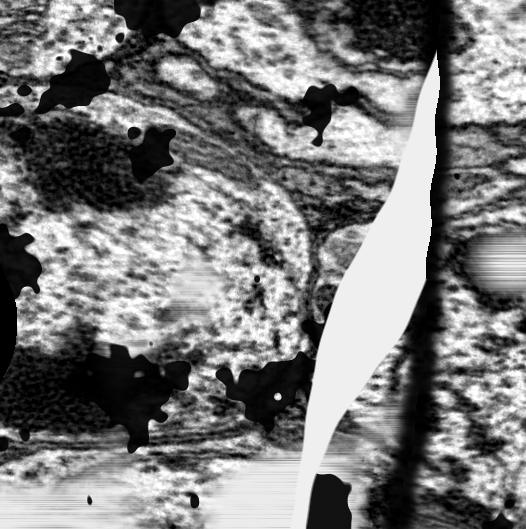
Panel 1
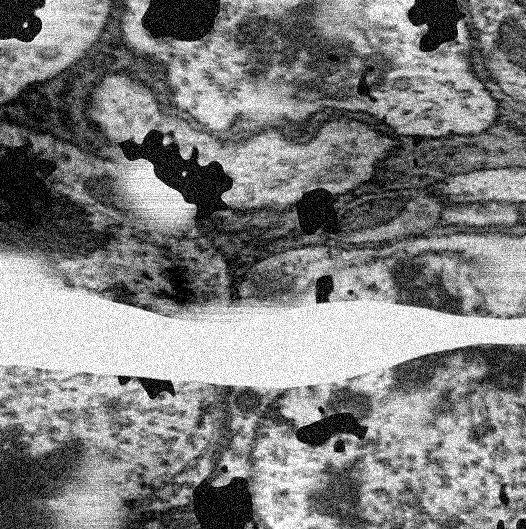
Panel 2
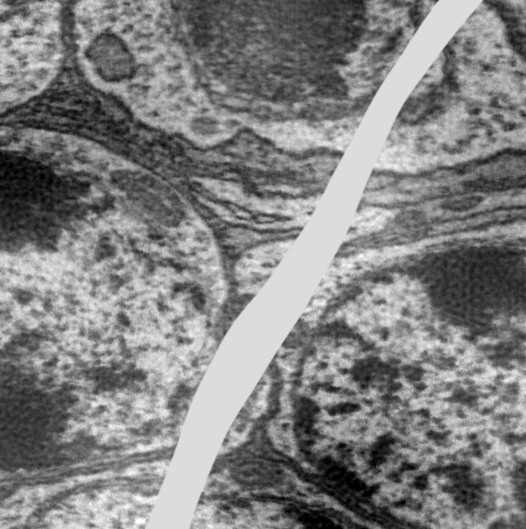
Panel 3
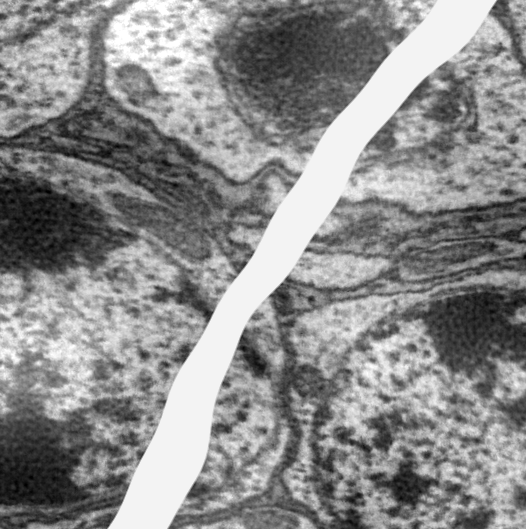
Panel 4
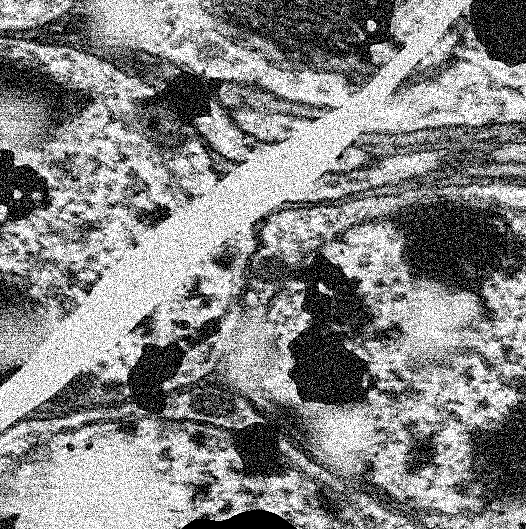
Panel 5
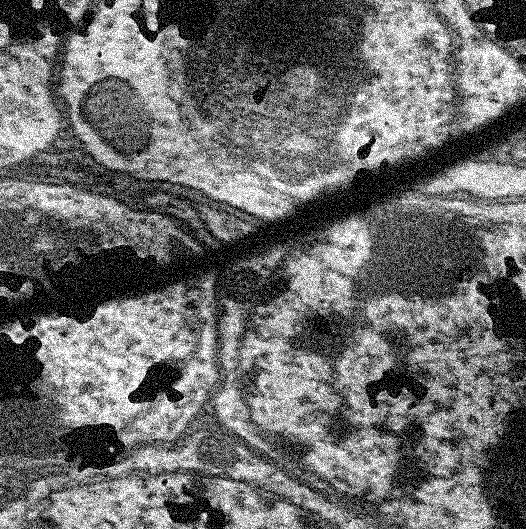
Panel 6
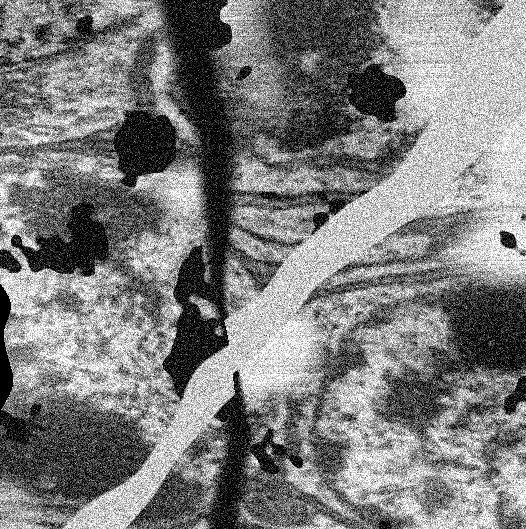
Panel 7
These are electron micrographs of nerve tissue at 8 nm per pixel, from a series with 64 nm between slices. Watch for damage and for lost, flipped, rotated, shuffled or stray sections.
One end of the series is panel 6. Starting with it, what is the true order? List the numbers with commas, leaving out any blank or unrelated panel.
6, 7, 5, 3, 4, 1, 2

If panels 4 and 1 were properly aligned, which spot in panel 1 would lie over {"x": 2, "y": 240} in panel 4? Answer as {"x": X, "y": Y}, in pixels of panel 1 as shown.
{"x": 50, "y": 179}

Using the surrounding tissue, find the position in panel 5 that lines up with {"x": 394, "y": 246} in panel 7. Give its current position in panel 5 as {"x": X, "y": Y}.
{"x": 364, "y": 162}

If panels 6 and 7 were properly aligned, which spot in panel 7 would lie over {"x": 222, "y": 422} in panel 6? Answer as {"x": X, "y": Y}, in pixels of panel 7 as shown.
{"x": 296, "y": 488}

